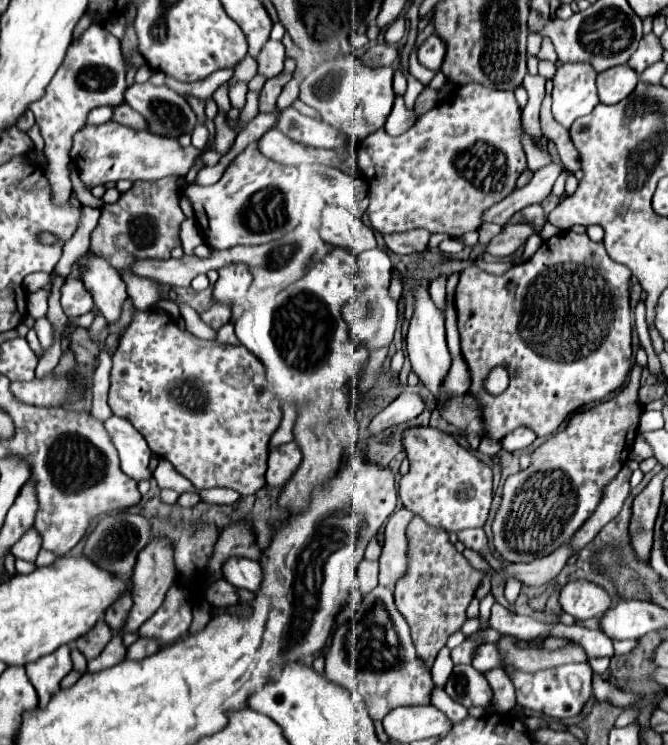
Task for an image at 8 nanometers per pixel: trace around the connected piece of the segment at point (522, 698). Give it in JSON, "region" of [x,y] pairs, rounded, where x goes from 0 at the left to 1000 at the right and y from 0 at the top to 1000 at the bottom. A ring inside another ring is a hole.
{"region":[[[879,889],[843,891],[837,897],[801,902],[795,907],[771,907],[768,921],[774,929],[774,945],[786,953],[798,953],[831,964],[861,961],[873,953],[876,942],[885,934],[885,894]]]}

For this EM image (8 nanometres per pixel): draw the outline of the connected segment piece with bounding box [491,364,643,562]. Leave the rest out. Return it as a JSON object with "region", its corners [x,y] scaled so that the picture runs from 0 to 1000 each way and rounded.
{"region":[[[951,489],[945,497],[945,507],[939,521],[933,521],[930,529],[909,540],[897,540],[867,556],[861,556],[843,577],[834,583],[825,583],[798,609],[795,609],[795,626],[762,639],[753,650],[750,660],[750,677],[741,690],[741,698],[735,703],[738,711],[738,733],[744,744],[756,754],[774,754],[780,746],[786,752],[819,746],[849,730],[858,717],[873,706],[873,701],[885,693],[885,687],[894,682],[906,652],[924,639],[924,634],[933,628],[933,620],[942,612],[948,583],[957,572],[960,545],[954,537],[957,523],[957,507],[960,507],[960,491]]]}

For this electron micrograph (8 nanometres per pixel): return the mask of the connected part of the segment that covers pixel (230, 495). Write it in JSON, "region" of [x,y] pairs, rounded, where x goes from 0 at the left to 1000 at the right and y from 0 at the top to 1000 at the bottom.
{"region":[[[316,655],[316,658],[304,658],[301,668],[316,677],[349,677],[358,668],[358,663],[346,655]]]}

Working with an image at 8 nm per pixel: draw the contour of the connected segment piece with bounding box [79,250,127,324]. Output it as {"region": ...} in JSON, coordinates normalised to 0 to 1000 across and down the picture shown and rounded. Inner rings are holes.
{"region":[[[130,336],[130,341],[121,344],[118,362],[130,392],[142,403],[142,411],[151,413],[163,435],[172,432],[190,400],[181,368],[154,344],[142,341],[139,336]]]}

